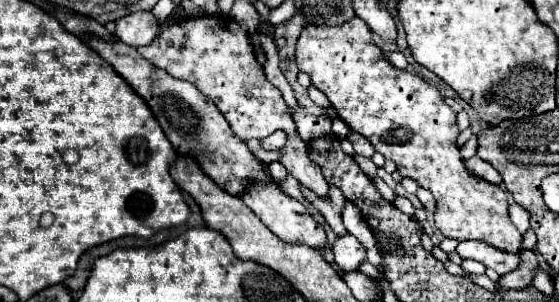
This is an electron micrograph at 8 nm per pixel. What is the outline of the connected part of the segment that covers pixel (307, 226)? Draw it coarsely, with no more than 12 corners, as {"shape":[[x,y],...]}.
{"shape":[[278,183],[242,201],[286,243],[326,253],[326,233]]}

